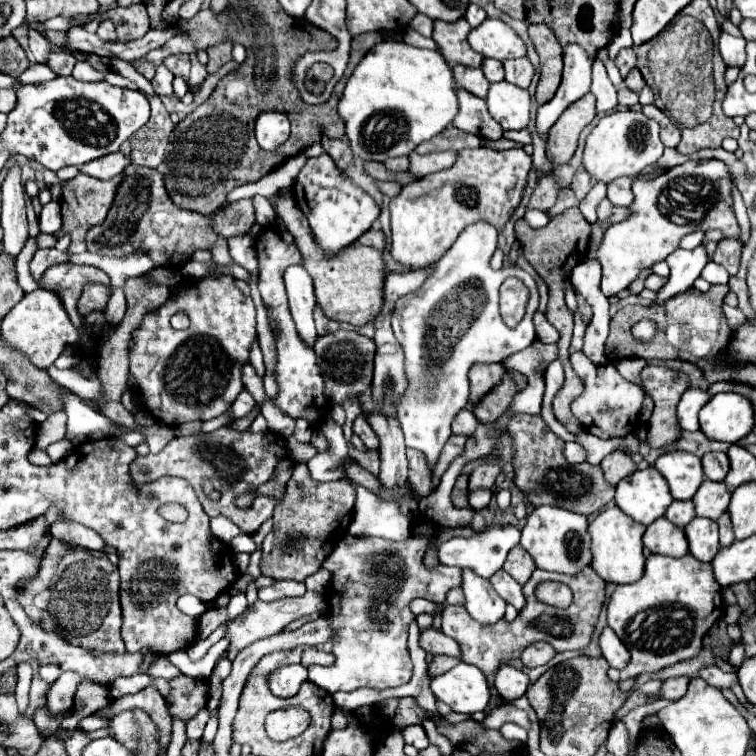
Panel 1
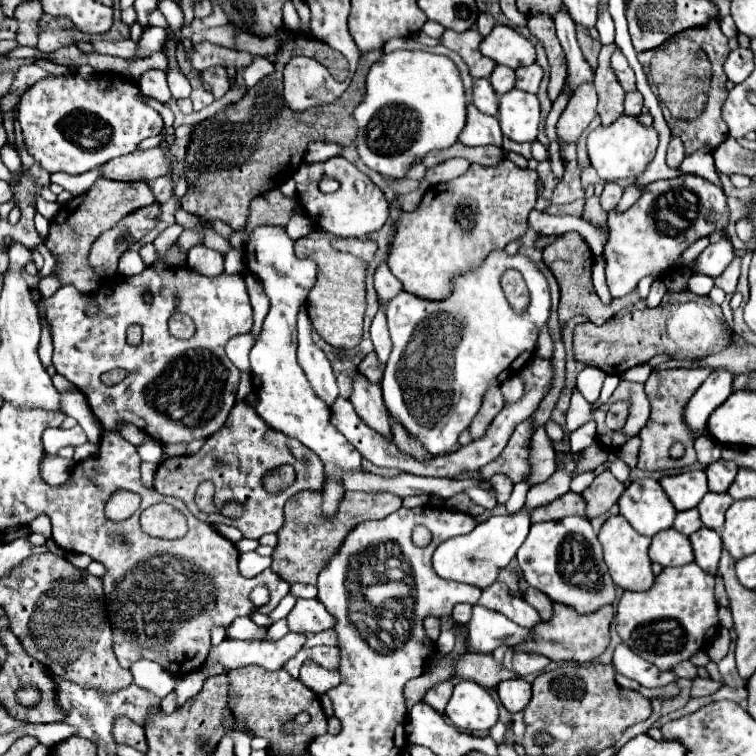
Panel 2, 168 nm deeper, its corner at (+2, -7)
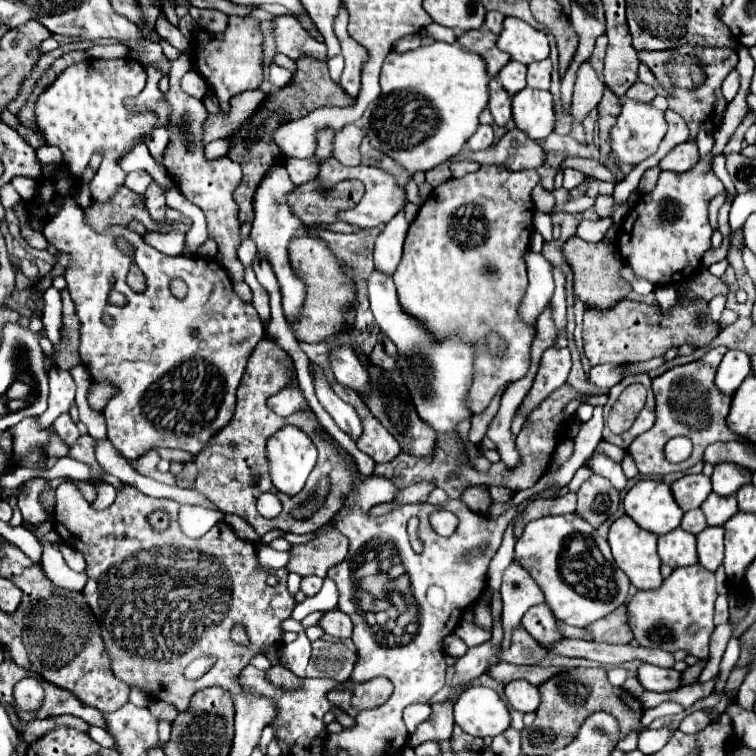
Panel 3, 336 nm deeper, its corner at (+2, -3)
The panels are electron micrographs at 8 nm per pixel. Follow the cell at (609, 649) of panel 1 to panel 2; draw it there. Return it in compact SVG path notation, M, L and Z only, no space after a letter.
M618 644L614 650L614 658L612 658L612 666L618 674L632 678L636 682L640 682L646 688L658 688L658 686L666 686L670 682L677 679L674 672L660 672L656 670L656 666L652 666L650 662L642 660L640 656L636 656L632 650L628 650L628 646Z

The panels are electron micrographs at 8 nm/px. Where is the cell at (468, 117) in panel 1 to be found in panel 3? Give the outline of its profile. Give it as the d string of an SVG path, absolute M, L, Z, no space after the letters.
M480 124L478 130L476 130L476 134L468 140L466 146L468 146L468 150L478 152L478 150L486 150L486 148L490 148L490 146L492 146L492 140L494 140L492 126L484 126L484 124Z

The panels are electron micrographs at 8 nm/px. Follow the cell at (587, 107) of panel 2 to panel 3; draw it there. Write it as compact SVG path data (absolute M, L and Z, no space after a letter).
M584 62L578 70L572 98L572 116L576 122L582 122L600 104L602 92L604 92L602 78L596 76L590 62Z

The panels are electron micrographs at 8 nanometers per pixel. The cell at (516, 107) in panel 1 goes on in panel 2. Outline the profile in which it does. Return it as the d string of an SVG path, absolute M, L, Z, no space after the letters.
M510 90L500 96L498 122L502 134L514 142L534 142L540 122L540 104L534 94Z

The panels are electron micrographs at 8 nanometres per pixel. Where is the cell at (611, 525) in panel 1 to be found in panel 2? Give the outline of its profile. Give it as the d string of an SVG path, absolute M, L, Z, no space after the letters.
M620 514L618 516L610 516L600 532L598 532L598 540L602 544L602 550L604 550L604 562L608 566L608 572L612 576L612 582L614 586L622 588L622 590L636 590L636 592L644 592L652 586L654 582L654 574L652 574L652 568L650 568L650 558L648 558L648 546L650 546L650 538L648 536L642 536L638 534L626 518L622 518Z

